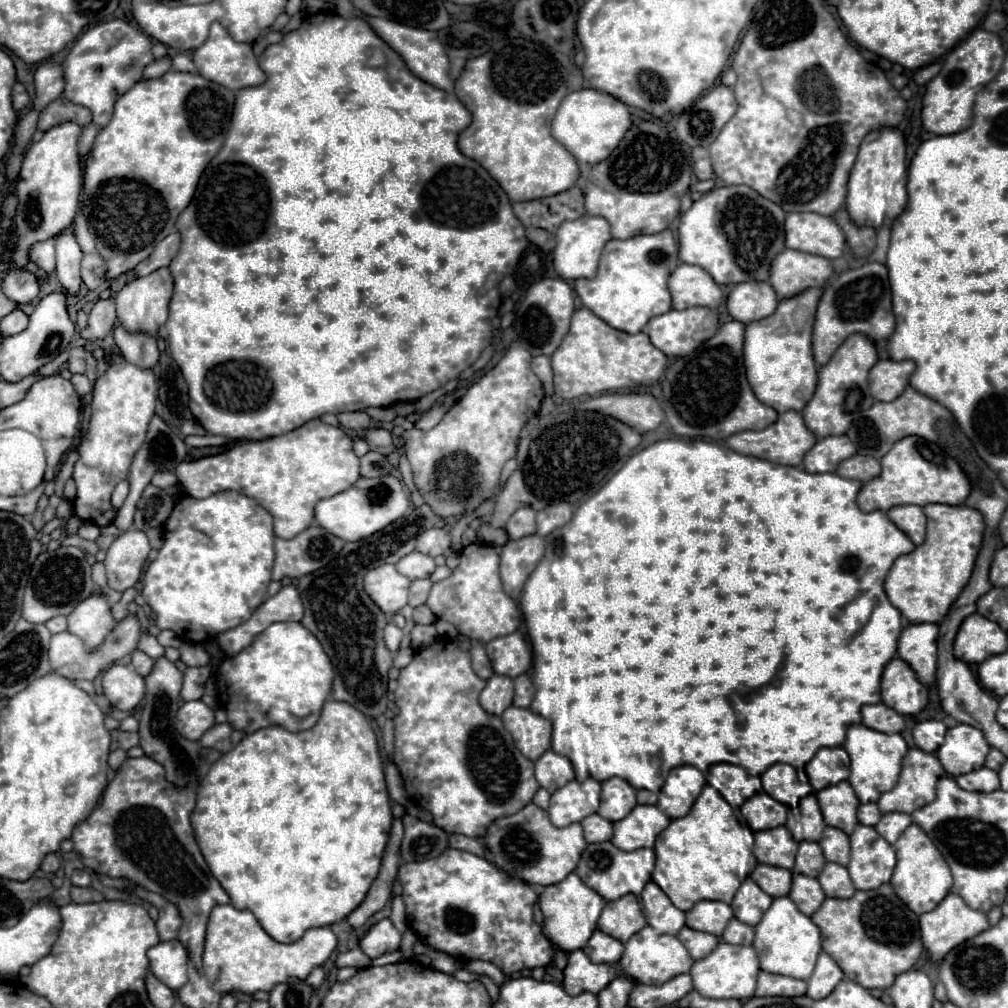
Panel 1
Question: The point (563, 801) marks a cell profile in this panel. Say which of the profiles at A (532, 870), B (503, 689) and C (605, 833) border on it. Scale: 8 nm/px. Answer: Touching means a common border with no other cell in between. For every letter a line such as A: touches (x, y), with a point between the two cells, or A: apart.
A: touches (556, 825)
B: apart
C: touches (587, 816)

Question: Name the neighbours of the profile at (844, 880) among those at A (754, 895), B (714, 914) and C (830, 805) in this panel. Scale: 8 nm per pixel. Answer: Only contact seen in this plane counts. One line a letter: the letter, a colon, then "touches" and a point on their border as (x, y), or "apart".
A: apart
B: apart
C: apart

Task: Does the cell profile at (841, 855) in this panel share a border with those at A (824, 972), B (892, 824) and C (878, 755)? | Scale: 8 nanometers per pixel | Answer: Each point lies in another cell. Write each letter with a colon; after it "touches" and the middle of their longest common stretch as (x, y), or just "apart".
A: apart
B: apart
C: apart

